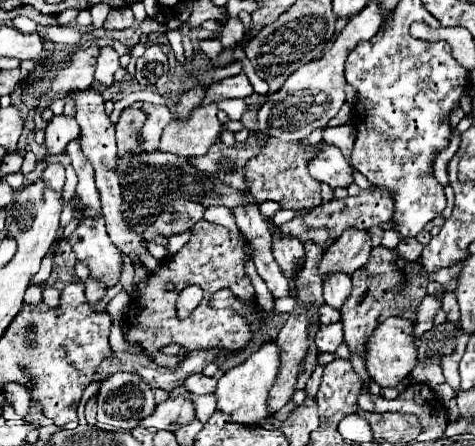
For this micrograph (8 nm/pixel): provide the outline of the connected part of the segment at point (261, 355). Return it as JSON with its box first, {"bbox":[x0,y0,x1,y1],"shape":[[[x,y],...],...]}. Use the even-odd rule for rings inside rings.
{"bbox":[216,340,280,424],"shape":[[[276,340],[262,342],[260,348],[240,366],[234,366],[232,370],[224,372],[224,376],[218,380],[216,398],[218,398],[218,410],[232,414],[232,422],[238,424],[262,424],[268,414],[268,392],[276,382],[280,368],[280,346]]]}

